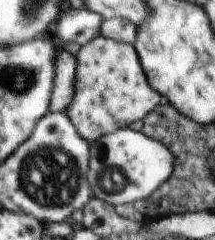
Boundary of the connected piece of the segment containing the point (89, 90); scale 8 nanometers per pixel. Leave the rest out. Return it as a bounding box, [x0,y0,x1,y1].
[66,34,164,143]

